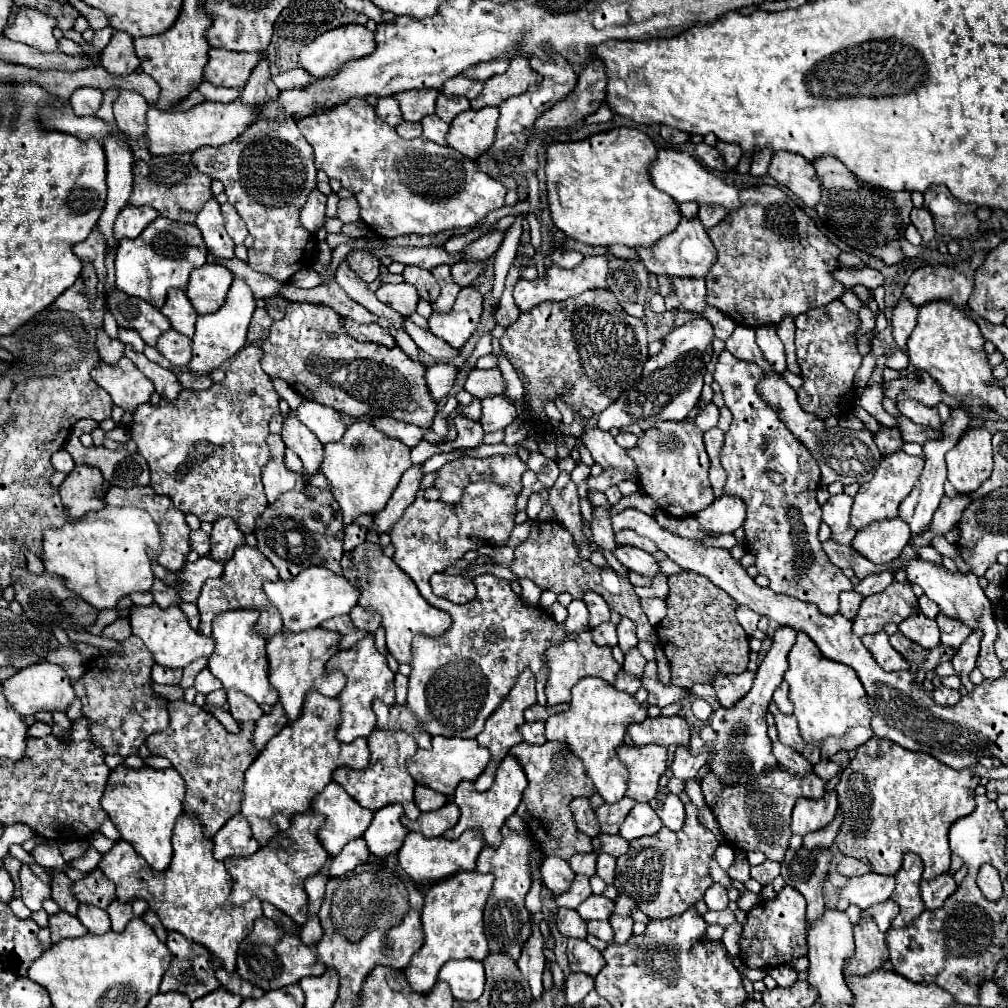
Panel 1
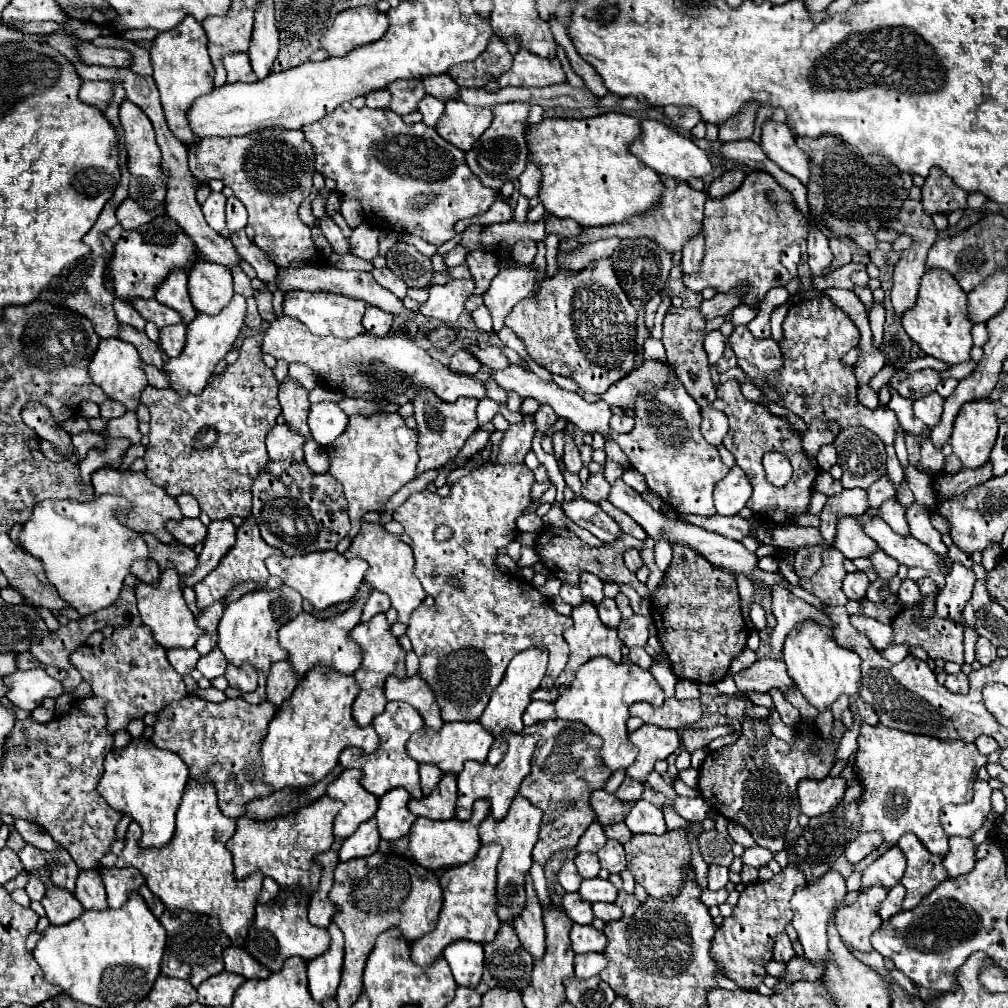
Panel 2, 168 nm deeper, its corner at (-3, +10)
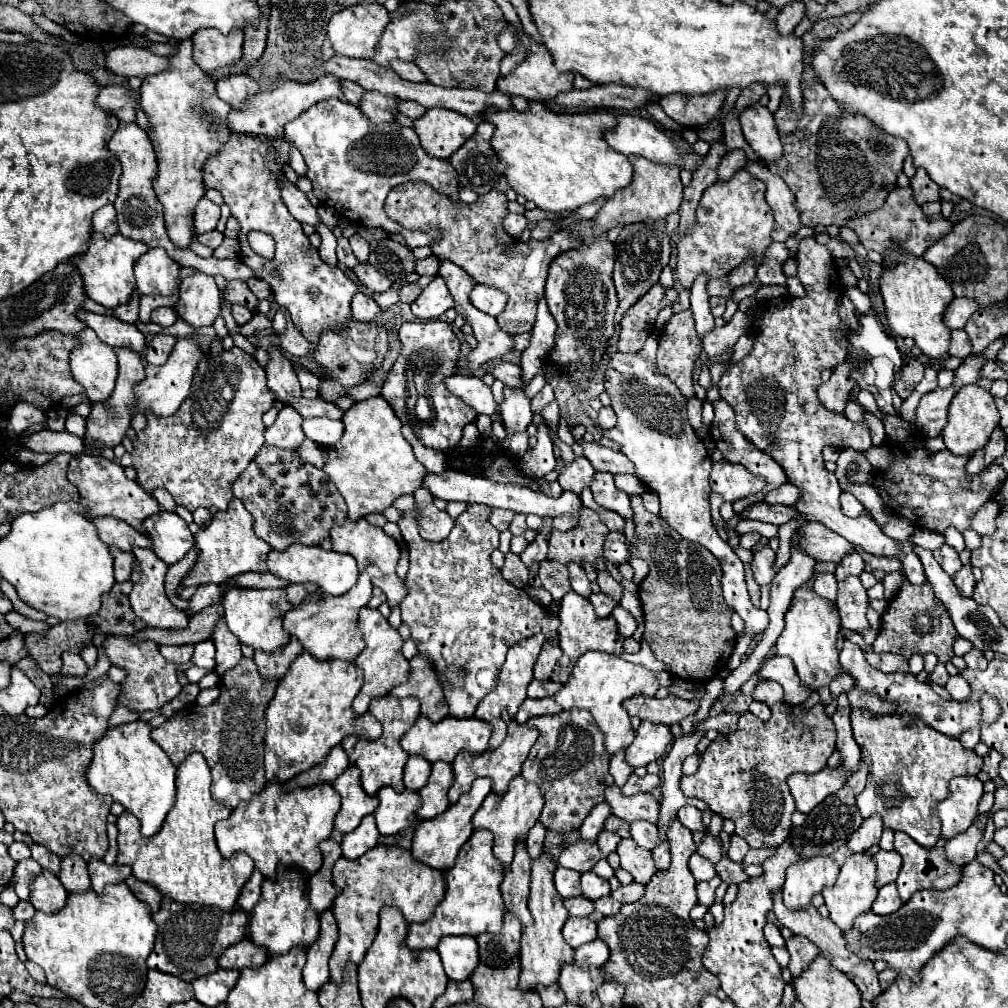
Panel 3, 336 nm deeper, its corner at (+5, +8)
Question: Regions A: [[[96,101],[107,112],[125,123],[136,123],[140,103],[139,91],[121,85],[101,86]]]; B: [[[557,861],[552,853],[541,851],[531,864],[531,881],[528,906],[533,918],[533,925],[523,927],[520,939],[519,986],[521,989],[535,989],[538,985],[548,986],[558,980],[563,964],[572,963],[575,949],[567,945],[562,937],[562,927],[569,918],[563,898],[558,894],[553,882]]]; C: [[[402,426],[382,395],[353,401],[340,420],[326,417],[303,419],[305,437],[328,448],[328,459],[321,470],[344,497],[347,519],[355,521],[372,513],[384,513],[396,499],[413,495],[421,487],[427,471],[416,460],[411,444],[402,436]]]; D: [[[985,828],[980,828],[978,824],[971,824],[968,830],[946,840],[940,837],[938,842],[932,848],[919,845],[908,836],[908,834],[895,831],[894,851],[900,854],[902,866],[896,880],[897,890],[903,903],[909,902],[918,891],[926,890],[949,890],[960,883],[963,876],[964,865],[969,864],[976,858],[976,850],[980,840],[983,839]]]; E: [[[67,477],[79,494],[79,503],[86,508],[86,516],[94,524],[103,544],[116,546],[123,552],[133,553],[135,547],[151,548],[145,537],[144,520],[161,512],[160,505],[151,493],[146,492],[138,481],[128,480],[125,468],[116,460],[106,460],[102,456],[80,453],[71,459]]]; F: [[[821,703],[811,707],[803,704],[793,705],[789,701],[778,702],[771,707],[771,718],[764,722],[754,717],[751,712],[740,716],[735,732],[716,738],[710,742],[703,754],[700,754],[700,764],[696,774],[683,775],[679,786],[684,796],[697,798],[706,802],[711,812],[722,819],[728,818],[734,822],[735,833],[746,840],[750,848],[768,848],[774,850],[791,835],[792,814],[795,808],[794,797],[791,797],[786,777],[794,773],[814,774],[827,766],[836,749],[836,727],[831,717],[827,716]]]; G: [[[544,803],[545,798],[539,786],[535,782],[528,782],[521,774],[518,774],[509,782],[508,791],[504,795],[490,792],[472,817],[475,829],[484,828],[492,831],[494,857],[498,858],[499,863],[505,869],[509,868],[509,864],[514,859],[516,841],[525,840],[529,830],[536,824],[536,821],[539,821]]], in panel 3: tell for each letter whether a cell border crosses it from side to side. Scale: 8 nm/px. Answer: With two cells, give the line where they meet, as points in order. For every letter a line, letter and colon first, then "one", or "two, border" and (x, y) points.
A: one
B: one
C: two, border (341, 419), (344, 426), (343, 433), (340, 439), (328, 448)
D: two, border (947, 840), (944, 845), (947, 858), (962, 867)
E: two, border (90, 519), (92, 517), (113, 515), (144, 533)
F: one
G: one

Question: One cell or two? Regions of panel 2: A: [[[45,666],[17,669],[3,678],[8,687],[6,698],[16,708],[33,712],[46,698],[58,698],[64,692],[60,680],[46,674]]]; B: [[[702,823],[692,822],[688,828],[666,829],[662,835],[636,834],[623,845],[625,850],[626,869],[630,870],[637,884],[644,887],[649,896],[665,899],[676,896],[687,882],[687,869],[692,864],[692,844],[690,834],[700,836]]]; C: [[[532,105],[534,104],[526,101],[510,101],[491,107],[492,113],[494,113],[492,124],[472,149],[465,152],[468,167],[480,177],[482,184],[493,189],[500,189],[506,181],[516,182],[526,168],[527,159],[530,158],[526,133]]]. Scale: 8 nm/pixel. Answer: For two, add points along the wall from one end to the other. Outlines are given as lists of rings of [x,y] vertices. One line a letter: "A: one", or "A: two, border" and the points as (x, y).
A: one
B: one
C: one

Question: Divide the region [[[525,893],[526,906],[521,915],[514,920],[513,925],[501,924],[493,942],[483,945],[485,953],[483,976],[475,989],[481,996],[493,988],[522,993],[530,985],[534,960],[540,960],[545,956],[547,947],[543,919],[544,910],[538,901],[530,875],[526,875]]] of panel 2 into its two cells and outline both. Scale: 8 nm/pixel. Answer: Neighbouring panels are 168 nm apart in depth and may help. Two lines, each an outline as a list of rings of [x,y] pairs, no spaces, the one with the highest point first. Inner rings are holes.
[[[526,875],[525,879],[526,906],[520,916],[514,920],[513,928],[518,936],[519,943],[522,944],[526,952],[529,952],[534,960],[540,960],[546,953],[545,924],[543,919],[543,909],[538,901],[532,878]]]
[[[501,924],[493,942],[483,945],[483,949],[485,953],[483,976],[475,990],[481,996],[489,990],[493,990],[493,988],[502,989],[503,991],[518,991],[520,993],[525,991],[525,988],[530,985],[534,959],[519,943],[513,925]]]

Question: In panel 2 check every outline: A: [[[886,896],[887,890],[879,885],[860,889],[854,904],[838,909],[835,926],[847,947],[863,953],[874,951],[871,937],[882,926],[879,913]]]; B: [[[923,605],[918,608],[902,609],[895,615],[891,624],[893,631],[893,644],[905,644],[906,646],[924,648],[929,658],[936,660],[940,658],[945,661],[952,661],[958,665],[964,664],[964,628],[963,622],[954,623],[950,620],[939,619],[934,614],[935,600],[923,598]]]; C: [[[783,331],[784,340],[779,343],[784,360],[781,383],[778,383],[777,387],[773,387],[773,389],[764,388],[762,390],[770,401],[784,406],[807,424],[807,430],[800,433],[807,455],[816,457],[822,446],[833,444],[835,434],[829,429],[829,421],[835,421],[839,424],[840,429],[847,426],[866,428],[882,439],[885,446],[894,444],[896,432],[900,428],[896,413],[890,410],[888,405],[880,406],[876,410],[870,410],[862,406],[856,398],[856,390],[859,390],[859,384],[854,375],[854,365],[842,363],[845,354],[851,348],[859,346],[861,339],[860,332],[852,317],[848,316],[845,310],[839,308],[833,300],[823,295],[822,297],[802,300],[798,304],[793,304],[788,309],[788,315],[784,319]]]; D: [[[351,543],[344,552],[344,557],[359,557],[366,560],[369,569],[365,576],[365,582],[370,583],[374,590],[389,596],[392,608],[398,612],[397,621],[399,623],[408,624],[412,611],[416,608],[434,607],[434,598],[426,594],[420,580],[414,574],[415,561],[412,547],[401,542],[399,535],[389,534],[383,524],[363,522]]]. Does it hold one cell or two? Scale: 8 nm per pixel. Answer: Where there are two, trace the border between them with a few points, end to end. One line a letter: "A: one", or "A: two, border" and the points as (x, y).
A: one
B: one
C: one
D: one

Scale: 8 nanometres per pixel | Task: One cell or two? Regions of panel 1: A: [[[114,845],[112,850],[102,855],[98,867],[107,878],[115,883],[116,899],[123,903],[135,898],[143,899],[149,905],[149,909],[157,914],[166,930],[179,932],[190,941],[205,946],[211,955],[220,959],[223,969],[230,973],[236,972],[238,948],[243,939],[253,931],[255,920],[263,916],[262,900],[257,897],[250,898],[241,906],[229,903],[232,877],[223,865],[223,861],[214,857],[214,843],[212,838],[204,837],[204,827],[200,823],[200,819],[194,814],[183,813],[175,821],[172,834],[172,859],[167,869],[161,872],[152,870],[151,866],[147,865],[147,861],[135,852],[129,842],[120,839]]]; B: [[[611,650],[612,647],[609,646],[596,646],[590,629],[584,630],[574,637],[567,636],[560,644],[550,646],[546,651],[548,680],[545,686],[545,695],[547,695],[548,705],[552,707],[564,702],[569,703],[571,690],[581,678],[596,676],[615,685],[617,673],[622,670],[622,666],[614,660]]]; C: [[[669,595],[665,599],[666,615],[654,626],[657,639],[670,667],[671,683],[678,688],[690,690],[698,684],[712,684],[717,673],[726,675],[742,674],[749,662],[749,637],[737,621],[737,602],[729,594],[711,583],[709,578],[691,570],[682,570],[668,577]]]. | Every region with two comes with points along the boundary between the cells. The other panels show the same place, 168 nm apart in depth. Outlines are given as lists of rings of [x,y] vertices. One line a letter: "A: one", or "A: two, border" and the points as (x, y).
A: one
B: one
C: one

